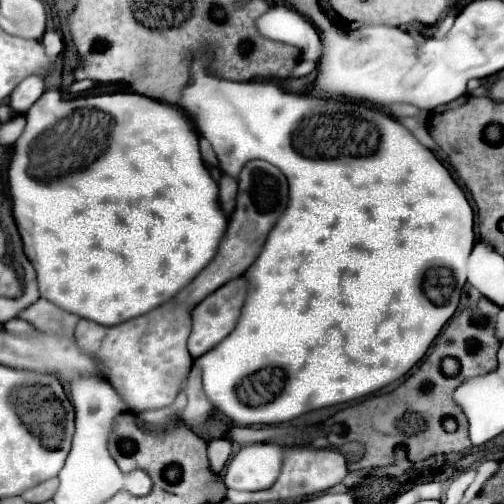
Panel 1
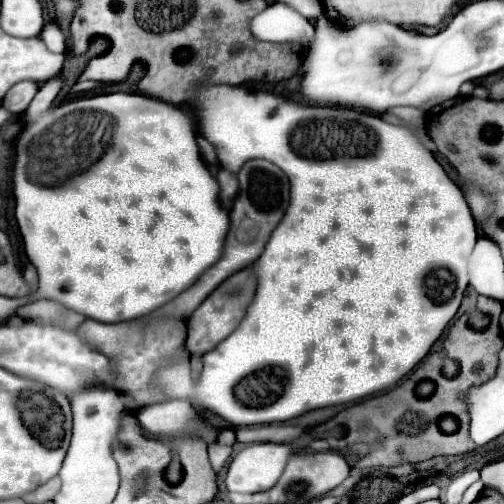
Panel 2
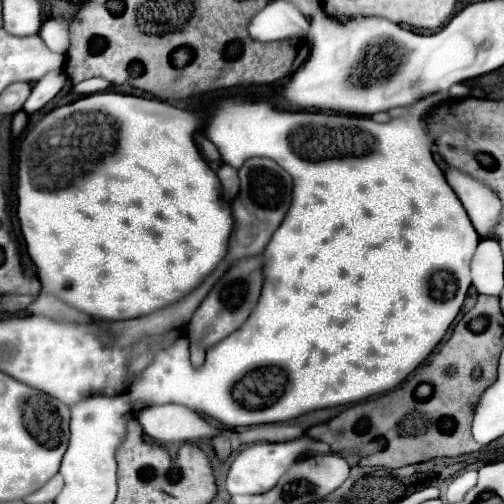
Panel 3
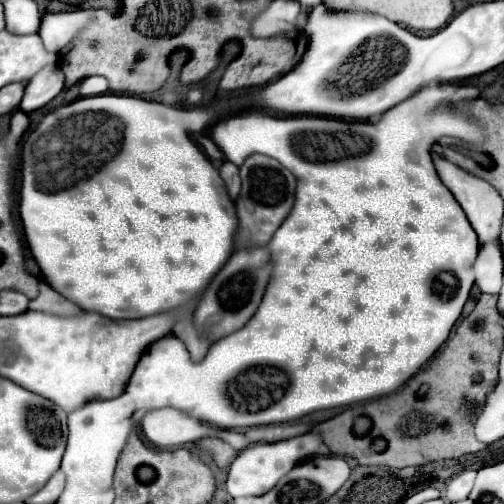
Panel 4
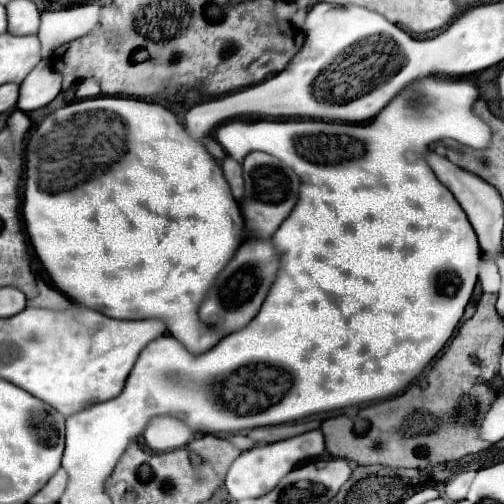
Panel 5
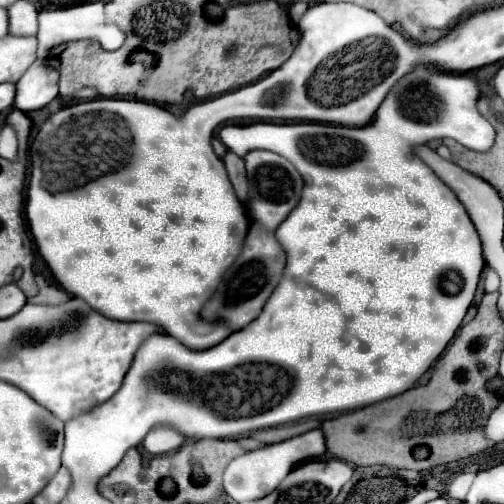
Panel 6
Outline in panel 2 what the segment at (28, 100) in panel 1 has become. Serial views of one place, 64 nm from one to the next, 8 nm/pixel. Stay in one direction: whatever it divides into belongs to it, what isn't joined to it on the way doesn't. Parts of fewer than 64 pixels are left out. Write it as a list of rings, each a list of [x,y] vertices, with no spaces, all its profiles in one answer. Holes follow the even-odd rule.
[[[24,80],[24,82],[20,82],[20,84],[16,84],[16,86],[12,86],[12,88],[8,90],[8,96],[4,96],[2,106],[4,106],[6,110],[8,110],[8,108],[12,108],[10,112],[12,112],[12,114],[16,114],[16,116],[20,116],[20,114],[24,114],[24,112],[26,112],[28,104],[30,104],[30,102],[32,102],[32,98],[36,96],[38,88],[40,88],[40,84],[38,84],[38,82]],[[14,108],[16,108],[16,110],[14,110]],[[18,108],[24,108],[24,110],[18,110]]]

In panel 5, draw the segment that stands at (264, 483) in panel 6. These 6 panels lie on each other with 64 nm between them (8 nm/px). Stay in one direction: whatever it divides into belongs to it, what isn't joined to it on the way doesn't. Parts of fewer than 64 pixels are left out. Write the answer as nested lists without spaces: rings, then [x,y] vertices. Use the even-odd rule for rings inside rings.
[[[312,430],[288,440],[280,440],[274,444],[262,444],[262,446],[254,446],[246,452],[242,452],[234,464],[230,466],[228,474],[226,474],[226,490],[230,492],[230,496],[234,500],[242,500],[242,498],[258,498],[264,496],[266,492],[270,492],[272,488],[276,488],[276,484],[302,460],[306,458],[316,458],[324,452],[324,436],[320,430]]]

